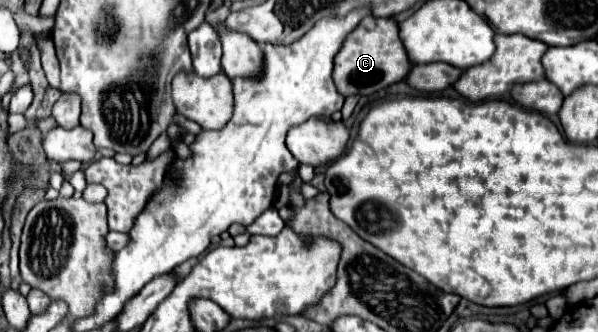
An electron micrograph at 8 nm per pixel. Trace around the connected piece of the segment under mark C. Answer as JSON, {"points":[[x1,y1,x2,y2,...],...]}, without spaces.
{"points":[[366,16,360,26,346,36,342,50,338,50,334,58,334,84,342,96,370,96,394,82,404,80,410,68,412,64,398,38,398,24,392,18]]}

